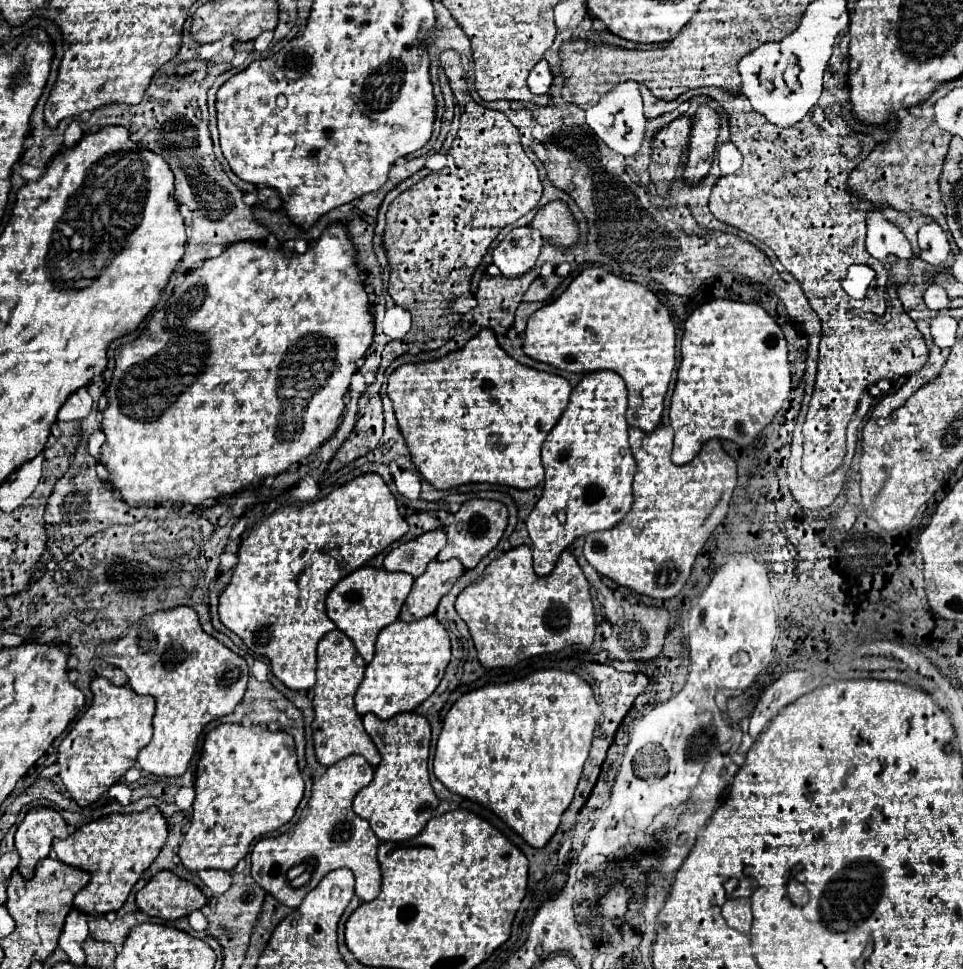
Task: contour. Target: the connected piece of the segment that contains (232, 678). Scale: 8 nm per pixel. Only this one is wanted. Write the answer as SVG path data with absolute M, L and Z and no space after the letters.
M185 605L145 615L121 639L99 647L97 657L121 667L129 677L129 685L139 695L155 697L155 733L151 743L139 751L137 763L143 771L159 777L183 775L203 727L233 713L247 689L247 661L207 635L201 629L197 613Z

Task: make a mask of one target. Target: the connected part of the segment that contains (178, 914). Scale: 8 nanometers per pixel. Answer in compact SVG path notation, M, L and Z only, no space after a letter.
M171 871L157 873L141 891L137 891L137 907L147 915L165 921L187 917L205 903L207 897L197 885L179 879Z

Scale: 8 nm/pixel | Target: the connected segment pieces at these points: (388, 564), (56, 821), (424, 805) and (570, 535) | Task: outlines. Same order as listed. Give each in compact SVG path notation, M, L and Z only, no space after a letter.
M441 529L427 531L421 537L407 541L395 549L391 549L383 561L387 571L405 571L413 577L419 577L427 563L437 557L437 553L445 547L447 537Z
M33 807L27 811L25 819L15 833L15 849L21 855L17 871L23 879L33 877L35 865L45 859L51 851L51 841L59 837L69 837L67 823L59 811L53 807Z
M369 713L363 715L363 725L381 753L381 763L375 767L373 781L355 795L353 809L359 817L369 821L381 841L409 841L435 817L439 805L427 771L431 745L429 721L417 713L399 713L391 719L379 719Z
M593 371L581 379L573 389L569 405L561 415L559 423L551 429L543 443L543 495L527 517L529 537L533 541L533 569L537 575L547 575L555 567L561 551L565 551L577 537L611 529L621 517L631 511L633 505L633 477L635 477L635 459L627 443L627 385L613 371Z

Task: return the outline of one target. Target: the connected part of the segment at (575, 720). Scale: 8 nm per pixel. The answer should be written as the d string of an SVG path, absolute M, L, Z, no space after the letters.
M539 669L523 679L515 679L511 683L503 683L503 685L485 685L479 689L473 689L465 695L461 695L453 707L449 709L445 721L443 721L443 729L437 741L437 749L435 749L435 759L433 759L433 773L437 775L437 779L453 793L467 797L475 803L481 803L485 807L489 807L493 813L497 813L511 829L515 829L531 847L543 847L557 831L559 821L563 811L569 807L575 787L581 779L581 771L583 771L583 763L587 759L589 747L591 747L591 739L593 739L593 731L597 725L597 701L593 695L591 685L581 679L577 673L573 671L561 671L561 669Z

